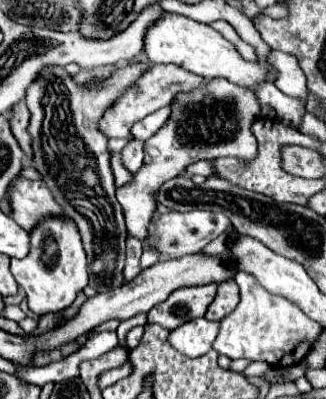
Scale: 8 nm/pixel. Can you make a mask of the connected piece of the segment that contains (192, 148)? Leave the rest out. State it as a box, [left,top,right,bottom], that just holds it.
[117,79,261,241]

